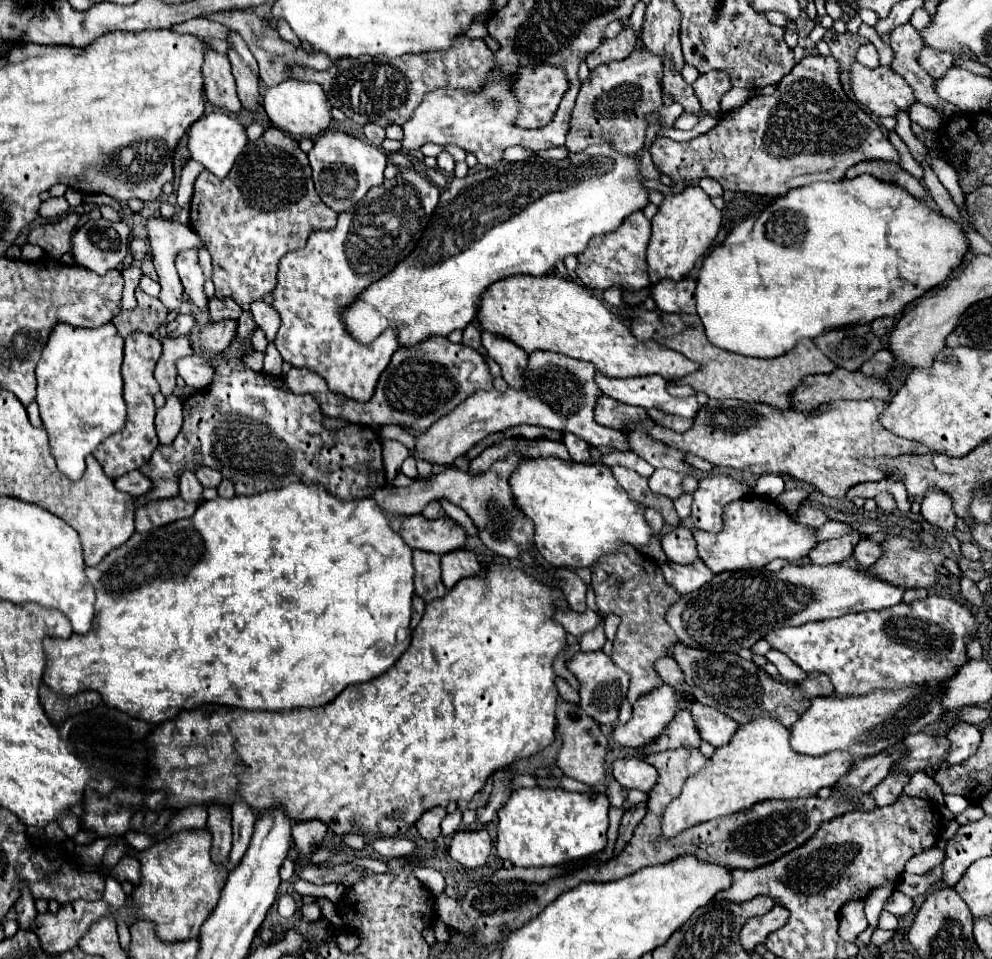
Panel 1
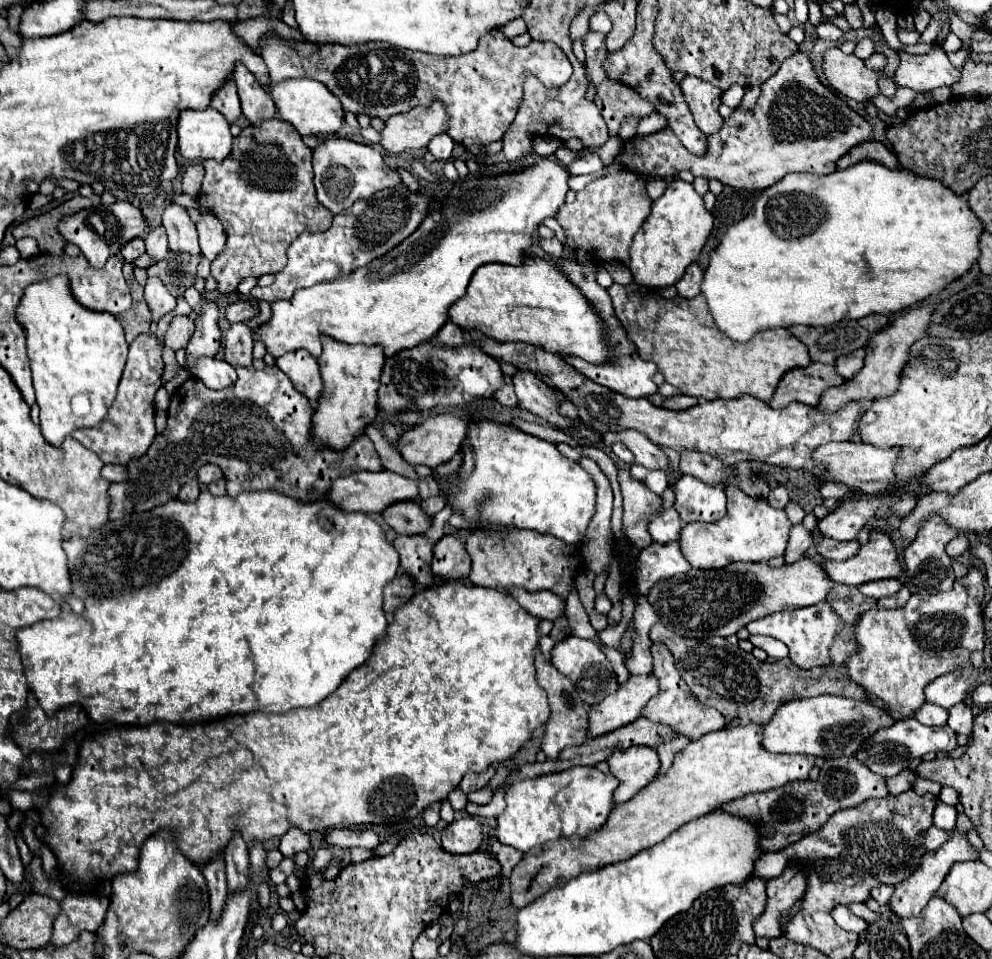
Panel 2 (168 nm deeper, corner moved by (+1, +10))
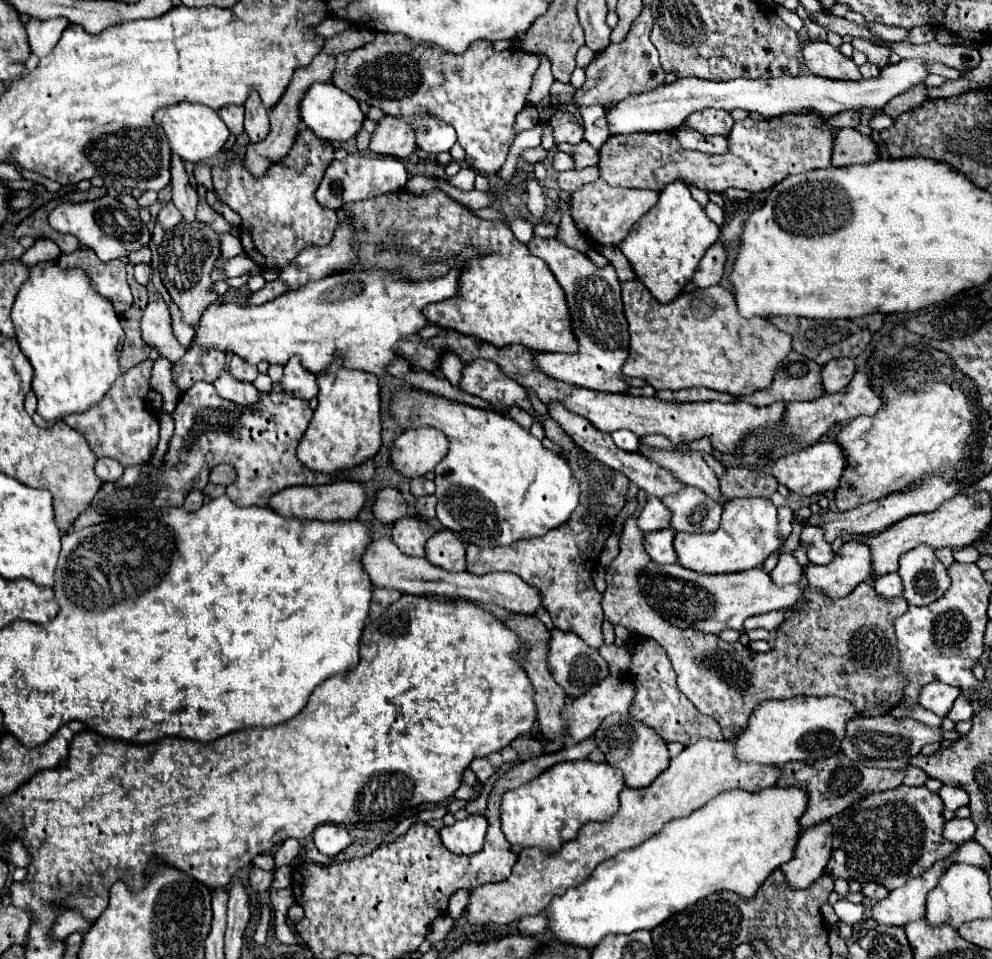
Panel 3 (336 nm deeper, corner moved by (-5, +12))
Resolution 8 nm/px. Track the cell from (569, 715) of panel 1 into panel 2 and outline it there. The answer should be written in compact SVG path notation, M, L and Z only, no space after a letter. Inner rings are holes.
M536 650L536 678L538 684L548 692L548 702L550 702L550 718L546 722L546 736L544 736L544 744L542 750L550 760L556 760L560 756L560 752L568 746L580 746L584 740L588 740L588 710L584 706L584 702L580 700L576 688L572 686L570 678L566 678L564 674L560 674L542 654L540 650Z

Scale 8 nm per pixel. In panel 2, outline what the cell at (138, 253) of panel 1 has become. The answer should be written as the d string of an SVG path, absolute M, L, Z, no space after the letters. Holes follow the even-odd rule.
M134 238L132 242L128 242L124 248L122 248L122 256L126 262L130 260L136 260L138 256L144 254L144 240L142 238Z

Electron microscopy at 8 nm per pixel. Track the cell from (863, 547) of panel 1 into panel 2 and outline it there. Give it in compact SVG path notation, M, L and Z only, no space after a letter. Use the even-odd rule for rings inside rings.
M822 538L818 544L818 552L828 560L848 560L860 550L860 542L834 542L830 538Z

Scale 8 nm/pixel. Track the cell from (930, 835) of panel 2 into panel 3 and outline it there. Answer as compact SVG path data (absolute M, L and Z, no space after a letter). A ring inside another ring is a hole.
M954 818L954 820L946 822L942 836L946 840L954 842L954 844L962 844L962 842L970 840L974 836L974 832L976 832L976 828L974 828L972 820L968 820L968 818L964 818L964 820L962 818Z

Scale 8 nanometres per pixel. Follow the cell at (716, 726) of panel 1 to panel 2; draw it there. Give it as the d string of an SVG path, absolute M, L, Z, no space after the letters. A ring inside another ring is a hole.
M652 644L650 652L654 656L652 674L660 680L662 690L658 696L652 698L652 702L646 704L646 708L642 710L642 716L650 718L652 722L664 722L664 724L672 726L678 734L688 736L692 740L698 740L708 732L724 728L724 716L718 710L712 710L712 706L700 706L700 702L696 702L696 696L690 694L686 682L680 678L680 672L676 670L676 666L672 662L672 654L668 654L668 648L664 644Z

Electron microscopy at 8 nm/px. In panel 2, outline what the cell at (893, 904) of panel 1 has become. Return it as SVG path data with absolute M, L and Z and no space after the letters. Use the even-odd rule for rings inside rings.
M876 886L872 892L870 892L870 896L878 902L878 904L888 904L890 902L890 898L892 898L892 894L894 894L894 886Z

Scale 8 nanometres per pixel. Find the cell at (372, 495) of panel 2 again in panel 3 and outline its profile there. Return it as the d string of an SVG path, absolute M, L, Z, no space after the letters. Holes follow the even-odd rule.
M330 482L324 486L292 486L278 494L274 494L268 502L268 508L274 508L280 516L290 518L306 518L306 520L352 520L360 512L364 504L364 488L358 482Z

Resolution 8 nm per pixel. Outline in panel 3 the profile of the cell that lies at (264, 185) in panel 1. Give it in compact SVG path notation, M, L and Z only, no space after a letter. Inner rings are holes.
M304 130L296 138L284 162L270 164L268 174L262 178L250 176L238 156L230 156L226 166L212 168L216 194L242 216L242 248L258 266L282 270L302 248L330 244L338 218L334 210L326 210L316 202L314 192L324 176L324 170L334 160L334 150L334 144L324 142L310 130Z

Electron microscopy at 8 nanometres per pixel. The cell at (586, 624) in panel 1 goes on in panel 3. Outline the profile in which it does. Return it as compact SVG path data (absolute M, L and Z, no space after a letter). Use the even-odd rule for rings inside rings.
M390 538L372 540L362 556L362 566L366 574L370 576L372 586L378 586L378 588L392 588L404 594L462 596L462 598L484 602L484 604L496 604L512 612L524 612L524 614L534 614L540 608L540 594L516 574L484 574L484 576L476 576L470 572L452 574L428 564L426 558L410 558L402 554Z

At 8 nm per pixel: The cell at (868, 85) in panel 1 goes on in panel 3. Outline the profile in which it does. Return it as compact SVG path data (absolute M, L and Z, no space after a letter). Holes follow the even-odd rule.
M820 40L806 42L802 46L802 62L816 76L824 76L832 80L860 80L862 78L854 60L844 58L842 52L830 46L828 42L820 42Z

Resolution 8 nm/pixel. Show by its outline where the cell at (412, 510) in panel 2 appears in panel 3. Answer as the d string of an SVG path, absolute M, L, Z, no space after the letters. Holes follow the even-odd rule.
M380 488L376 492L372 512L380 522L392 524L392 522L408 516L406 510L408 510L408 506L396 488Z

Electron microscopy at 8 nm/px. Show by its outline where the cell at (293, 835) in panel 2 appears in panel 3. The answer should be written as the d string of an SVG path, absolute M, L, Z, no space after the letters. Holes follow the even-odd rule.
M294 838L286 840L286 842L278 848L278 852L274 854L276 868L280 868L280 866L284 866L284 864L290 864L298 854L300 854L300 842L294 840Z

